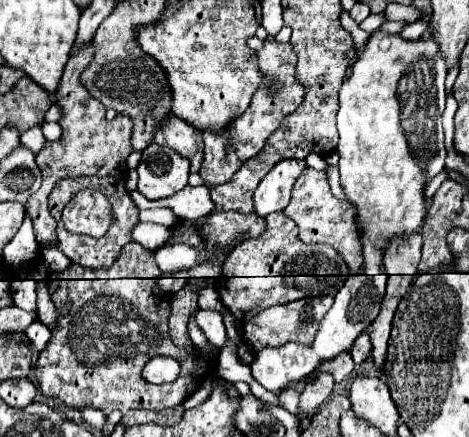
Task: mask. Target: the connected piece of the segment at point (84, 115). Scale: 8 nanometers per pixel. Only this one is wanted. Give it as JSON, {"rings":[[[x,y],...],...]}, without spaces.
{"rings":[[[93,41],[81,45],[71,59],[65,65],[65,73],[61,77],[59,89],[57,89],[57,103],[63,107],[63,119],[59,121],[63,135],[59,141],[47,143],[43,147],[43,151],[37,155],[37,165],[43,173],[43,183],[39,187],[37,193],[33,193],[25,205],[27,213],[33,219],[33,227],[35,227],[35,235],[39,243],[49,243],[55,245],[55,219],[51,217],[49,209],[47,209],[47,197],[51,193],[51,189],[55,187],[57,179],[61,177],[81,177],[81,175],[121,175],[127,173],[127,157],[131,155],[133,147],[129,143],[131,137],[131,119],[127,115],[119,115],[119,123],[109,123],[105,119],[105,107],[101,107],[101,103],[97,103],[97,99],[93,99],[89,95],[89,91],[85,91],[85,87],[81,87],[81,71],[85,71],[85,65],[89,65],[93,61],[95,55],[95,45]]]}

